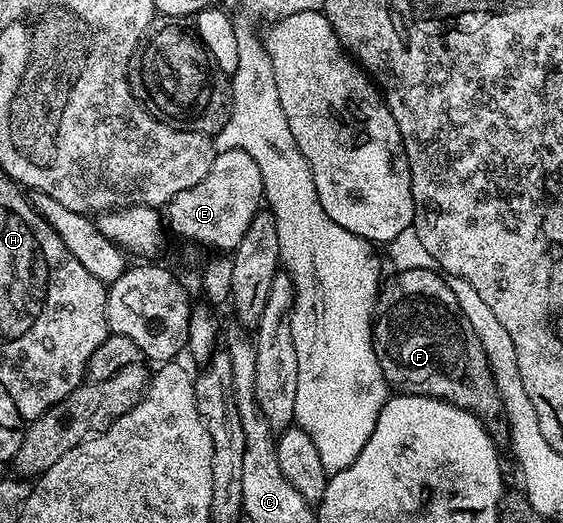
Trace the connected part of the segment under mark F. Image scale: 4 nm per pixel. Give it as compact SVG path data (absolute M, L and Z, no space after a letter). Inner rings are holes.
M432 267L394 271L389 281L380 285L373 309L373 349L383 370L383 378L390 389L411 396L436 396L458 408L485 414L495 404L493 377L485 359L485 351L471 324L460 312L446 277ZM449 364L466 364L465 373L458 380L449 380Z

